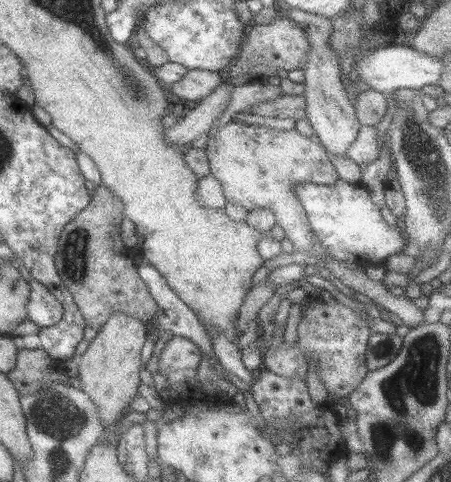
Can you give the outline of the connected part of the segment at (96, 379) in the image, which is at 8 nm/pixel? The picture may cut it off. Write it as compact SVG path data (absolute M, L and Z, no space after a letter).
M116 312L108 317L87 350L78 356L78 377L82 380L82 392L88 394L96 403L105 428L126 416L126 412L130 410L128 403L132 402L139 392L140 370L144 368L142 347L149 328L149 322Z

